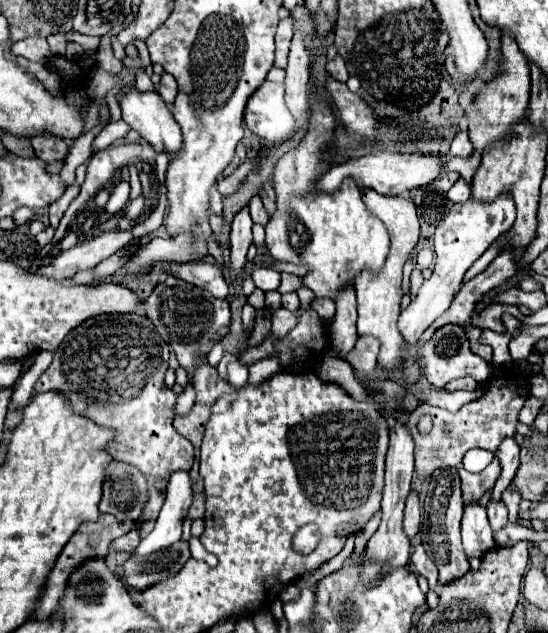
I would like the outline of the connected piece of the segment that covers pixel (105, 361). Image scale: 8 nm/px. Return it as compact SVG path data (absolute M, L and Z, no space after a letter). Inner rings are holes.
M98 315L96 319L84 321L80 327L76 327L72 333L66 335L66 339L60 343L58 351L54 353L52 365L44 371L44 375L34 385L34 393L36 391L38 393L42 393L42 391L62 393L74 411L92 419L100 427L112 429L116 433L116 439L112 443L108 443L108 447L106 447L108 455L112 455L114 459L120 459L124 463L132 463L134 467L140 467L140 471L144 471L144 477L148 479L150 501L144 507L142 519L130 533L126 533L116 543L112 543L112 551L132 551L140 543L138 533L140 533L144 521L158 515L158 511L164 503L164 495L160 495L156 491L154 481L168 479L168 475L172 475L172 471L190 469L194 463L192 443L188 439L180 437L172 427L172 421L176 417L176 413L174 413L176 393L172 389L168 389L164 383L166 369L168 369L168 345L158 335L156 327L152 325L152 321L148 317L144 317L144 315Z

